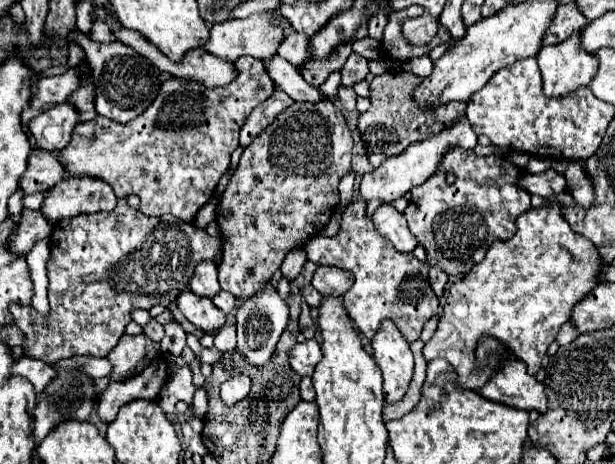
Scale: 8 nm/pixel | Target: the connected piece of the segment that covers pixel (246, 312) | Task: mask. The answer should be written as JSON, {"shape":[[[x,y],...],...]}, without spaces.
{"shape":[[[268,282],[260,292],[250,296],[242,302],[242,306],[236,310],[236,328],[238,328],[238,346],[236,350],[248,358],[250,364],[266,364],[272,356],[272,350],[276,348],[280,334],[284,332],[288,324],[288,306],[278,296],[276,288]]]}

